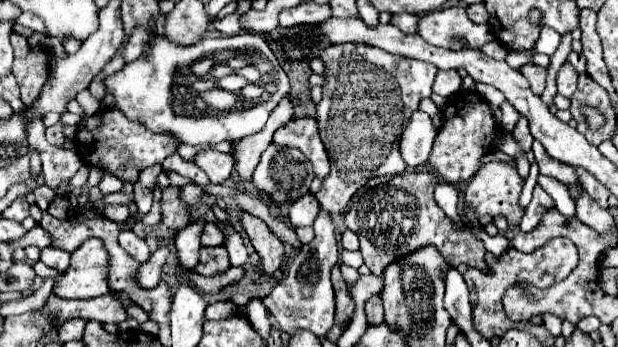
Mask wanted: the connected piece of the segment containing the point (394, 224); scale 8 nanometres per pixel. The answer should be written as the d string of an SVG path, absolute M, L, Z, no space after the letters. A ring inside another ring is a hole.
M419 171L395 175L387 183L365 185L355 193L345 213L345 225L347 229L357 233L361 241L359 251L373 275L381 275L391 261L423 245L435 245L451 267L457 267L459 263L467 263L469 267L477 269L487 267L483 259L485 255L483 243L469 231L469 227L465 227L465 231L459 231L451 223L451 219L443 213L443 209L437 205L433 197L433 189L437 183L439 183L437 175ZM401 191L413 195L415 203L401 203Z

